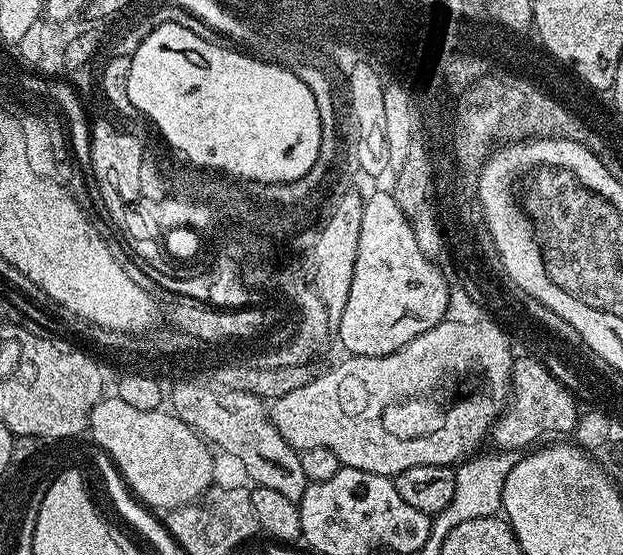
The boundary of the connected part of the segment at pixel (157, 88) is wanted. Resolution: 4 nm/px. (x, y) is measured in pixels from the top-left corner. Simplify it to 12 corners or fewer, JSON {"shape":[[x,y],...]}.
{"shape":[[159,25],[131,104],[197,163],[287,184],[321,119],[285,66]]}

